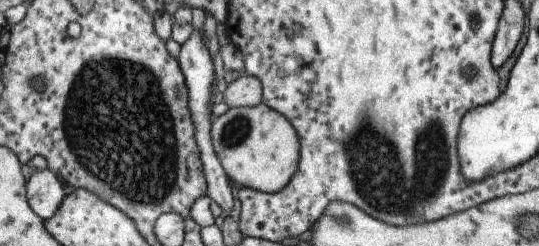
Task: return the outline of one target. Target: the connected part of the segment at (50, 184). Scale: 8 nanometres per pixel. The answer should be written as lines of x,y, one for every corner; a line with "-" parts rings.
33,169
25,182
25,195
30,210
43,221
51,218
64,198
60,180
48,169

